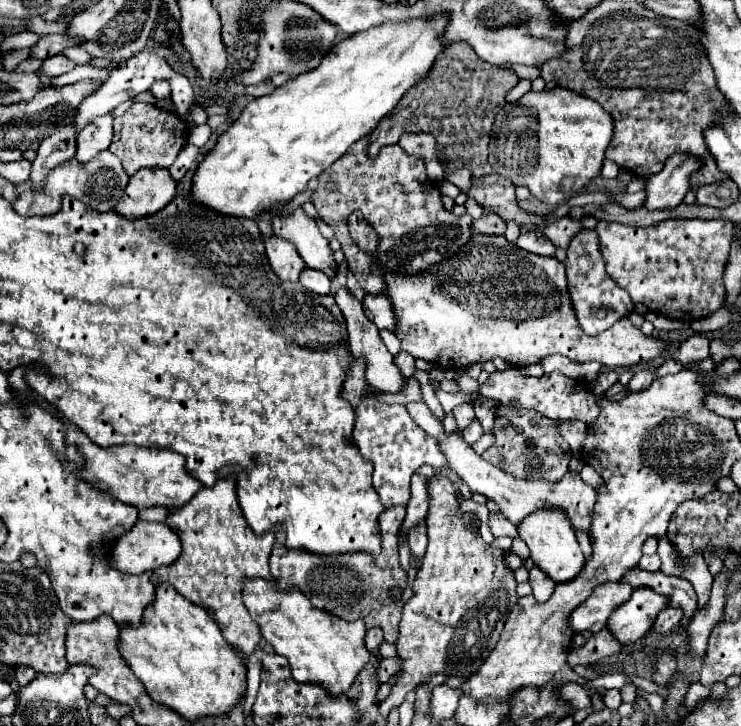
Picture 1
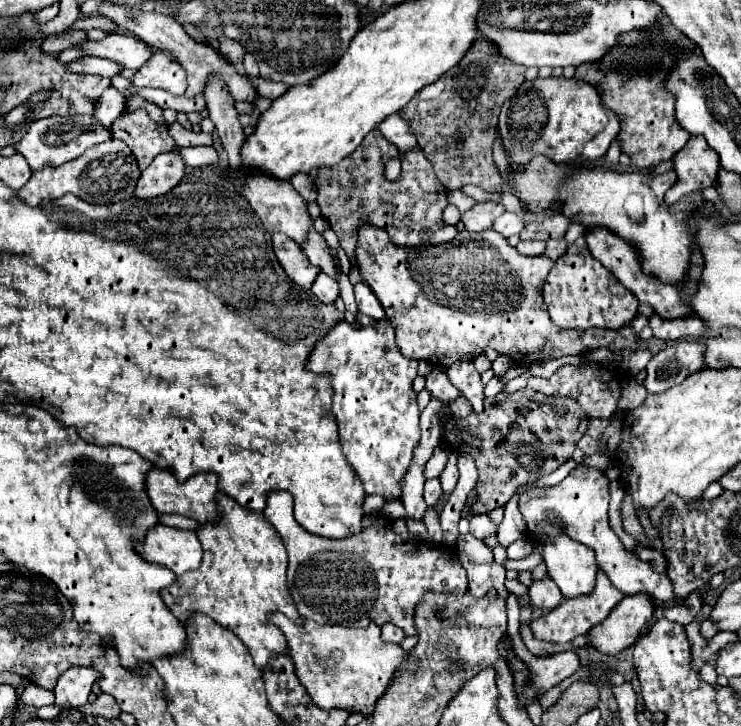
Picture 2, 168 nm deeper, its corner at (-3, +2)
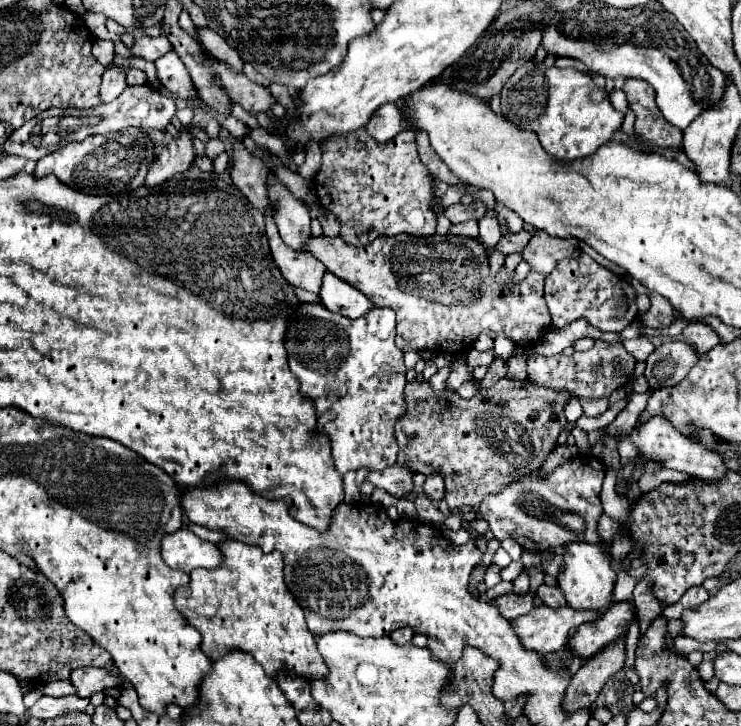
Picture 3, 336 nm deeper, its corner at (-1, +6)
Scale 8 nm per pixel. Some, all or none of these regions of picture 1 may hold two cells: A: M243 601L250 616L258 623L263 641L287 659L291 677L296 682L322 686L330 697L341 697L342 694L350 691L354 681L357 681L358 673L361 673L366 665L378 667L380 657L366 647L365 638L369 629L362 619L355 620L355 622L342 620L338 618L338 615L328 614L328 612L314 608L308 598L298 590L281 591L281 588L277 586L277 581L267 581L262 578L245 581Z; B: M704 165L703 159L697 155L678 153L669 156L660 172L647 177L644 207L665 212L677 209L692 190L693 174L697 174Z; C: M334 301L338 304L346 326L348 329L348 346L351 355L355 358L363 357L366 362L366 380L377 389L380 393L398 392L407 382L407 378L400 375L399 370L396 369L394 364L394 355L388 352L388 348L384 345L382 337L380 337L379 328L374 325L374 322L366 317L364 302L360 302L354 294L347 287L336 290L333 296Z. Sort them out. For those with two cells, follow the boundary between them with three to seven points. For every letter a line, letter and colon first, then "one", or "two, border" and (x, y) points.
A: one
B: one
C: one

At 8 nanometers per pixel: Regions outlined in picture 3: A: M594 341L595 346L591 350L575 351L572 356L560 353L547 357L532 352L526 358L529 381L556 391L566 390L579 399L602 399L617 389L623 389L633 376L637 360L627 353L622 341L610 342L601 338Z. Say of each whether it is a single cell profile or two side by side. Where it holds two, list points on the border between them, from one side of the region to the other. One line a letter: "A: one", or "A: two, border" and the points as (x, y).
A: one

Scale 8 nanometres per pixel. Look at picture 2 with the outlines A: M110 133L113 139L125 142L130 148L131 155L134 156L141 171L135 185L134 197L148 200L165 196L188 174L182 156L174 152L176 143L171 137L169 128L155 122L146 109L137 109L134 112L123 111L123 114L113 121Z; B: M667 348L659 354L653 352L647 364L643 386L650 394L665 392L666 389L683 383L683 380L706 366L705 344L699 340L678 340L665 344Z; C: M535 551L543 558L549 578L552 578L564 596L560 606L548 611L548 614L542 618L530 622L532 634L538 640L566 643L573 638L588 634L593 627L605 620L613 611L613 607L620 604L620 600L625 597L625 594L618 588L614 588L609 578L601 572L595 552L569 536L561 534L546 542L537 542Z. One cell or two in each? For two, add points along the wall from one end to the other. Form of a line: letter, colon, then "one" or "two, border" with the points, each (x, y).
A: two, border (173, 151), (157, 155), (141, 171)
B: one
C: two, border (598, 567), (595, 575), (595, 586), (591, 591), (578, 595), (575, 598), (564, 599)

